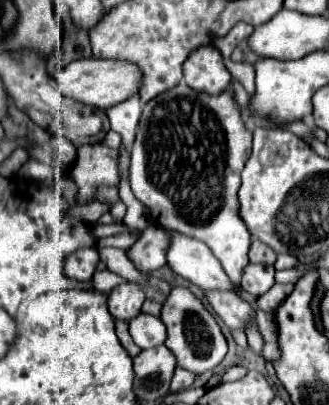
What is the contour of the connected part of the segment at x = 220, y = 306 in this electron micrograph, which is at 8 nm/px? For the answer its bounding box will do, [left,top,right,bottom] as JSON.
[207,291,255,331]

